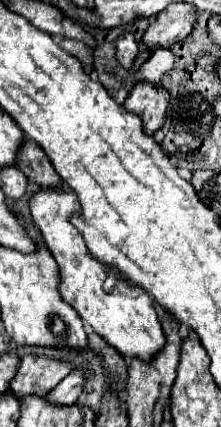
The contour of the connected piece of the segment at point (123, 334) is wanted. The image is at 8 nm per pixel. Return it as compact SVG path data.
M43 189L29 199L29 207L33 223L41 229L45 245L59 265L59 289L63 299L79 313L79 317L85 319L87 325L95 329L95 333L107 339L107 343L111 343L111 347L115 347L123 357L141 359L145 363L151 361L151 357L155 357L167 343L157 311L153 307L153 299L145 291L127 283L119 283L111 291L103 289L105 267L91 257L89 249L85 247L83 235L71 225L71 215L79 215L79 201L75 199L75 193L71 189Z

